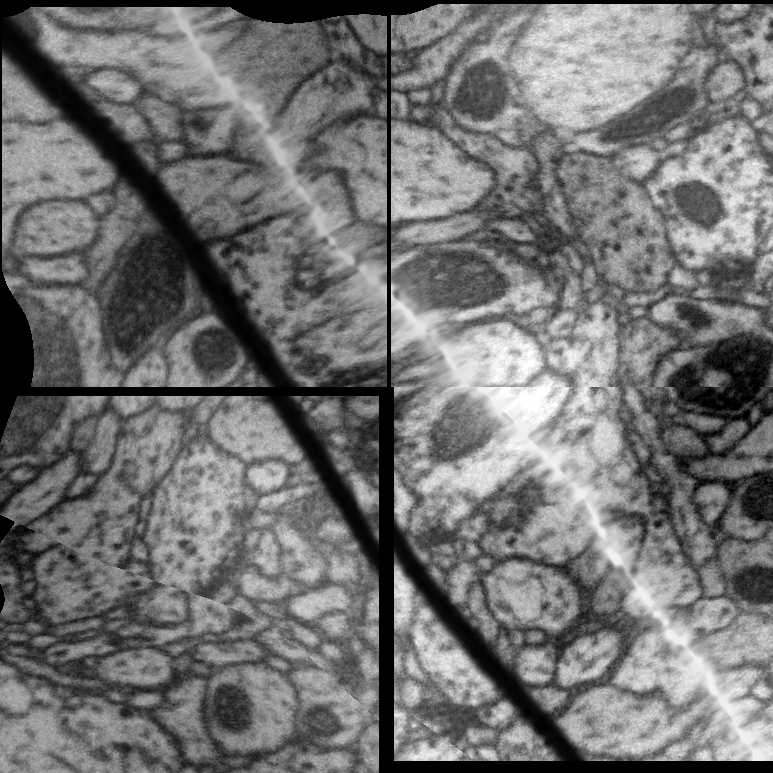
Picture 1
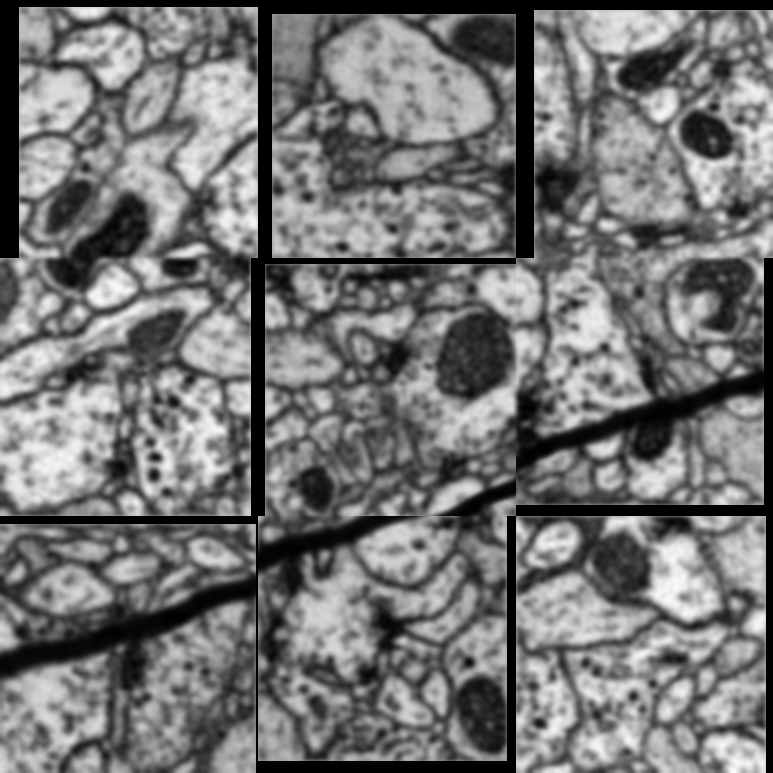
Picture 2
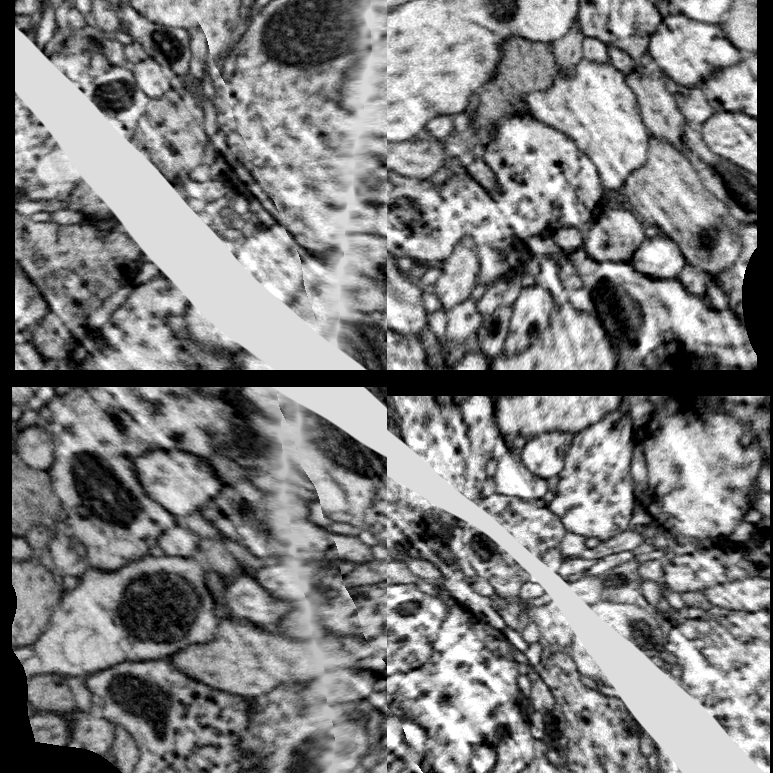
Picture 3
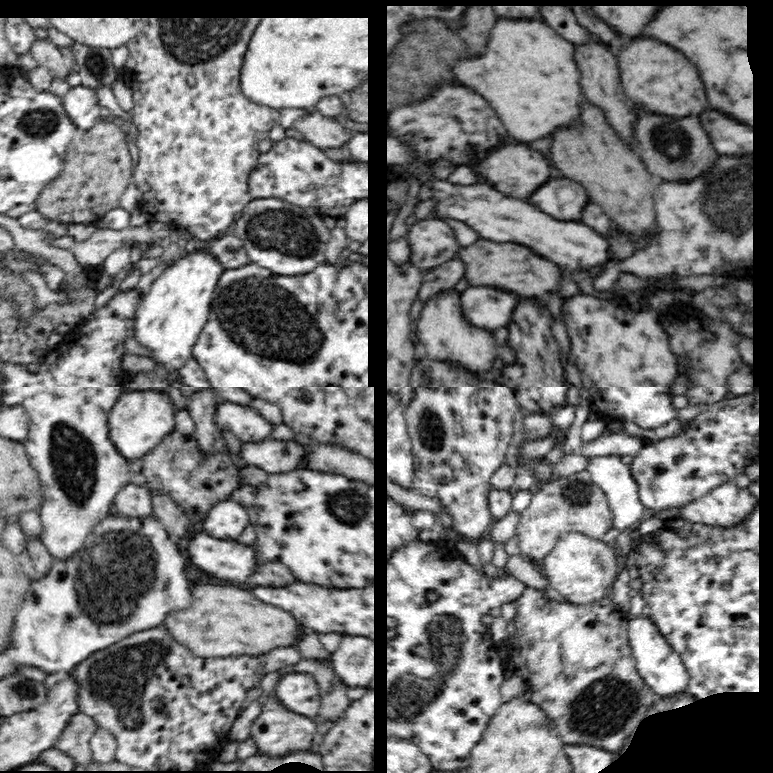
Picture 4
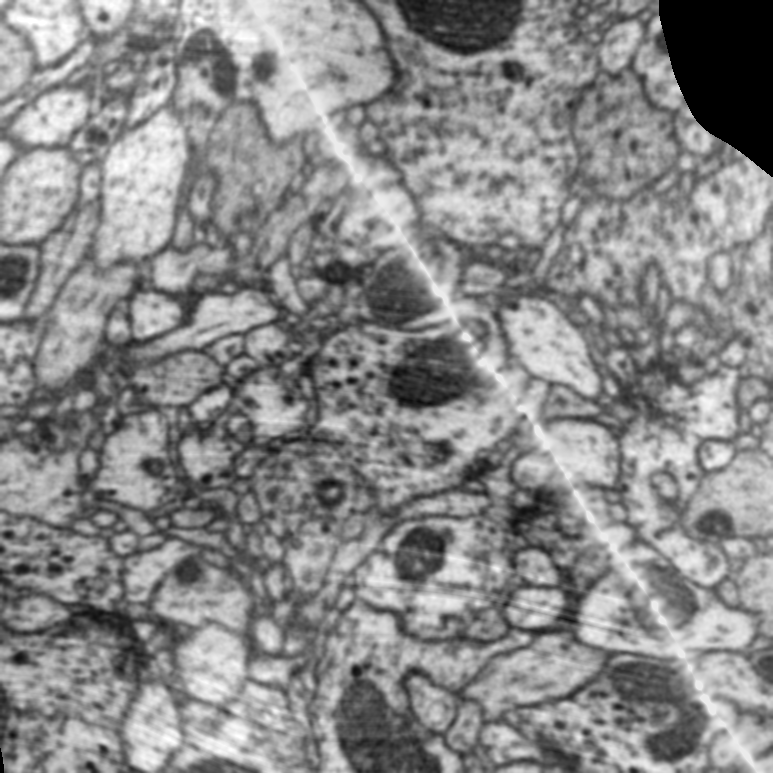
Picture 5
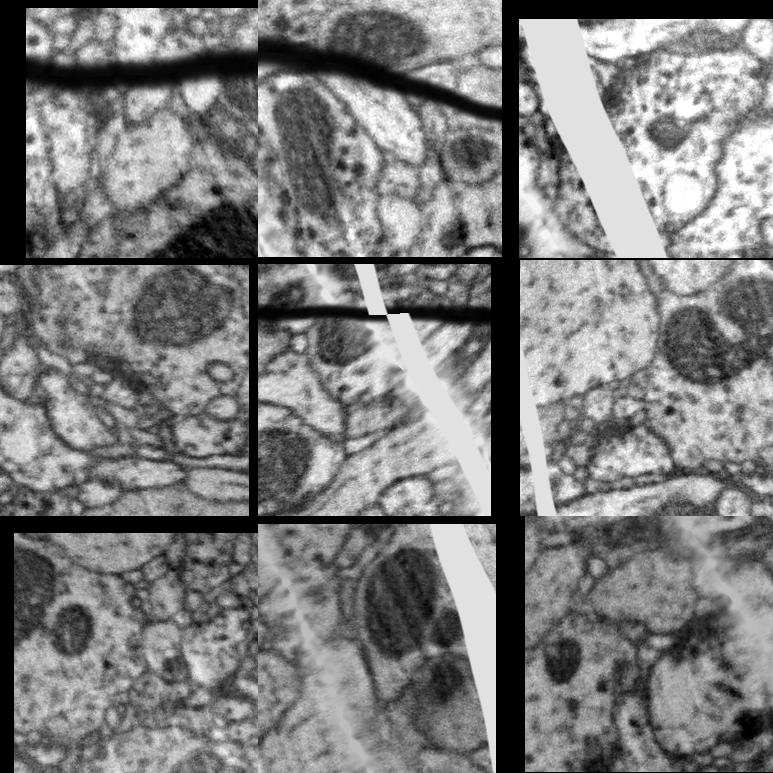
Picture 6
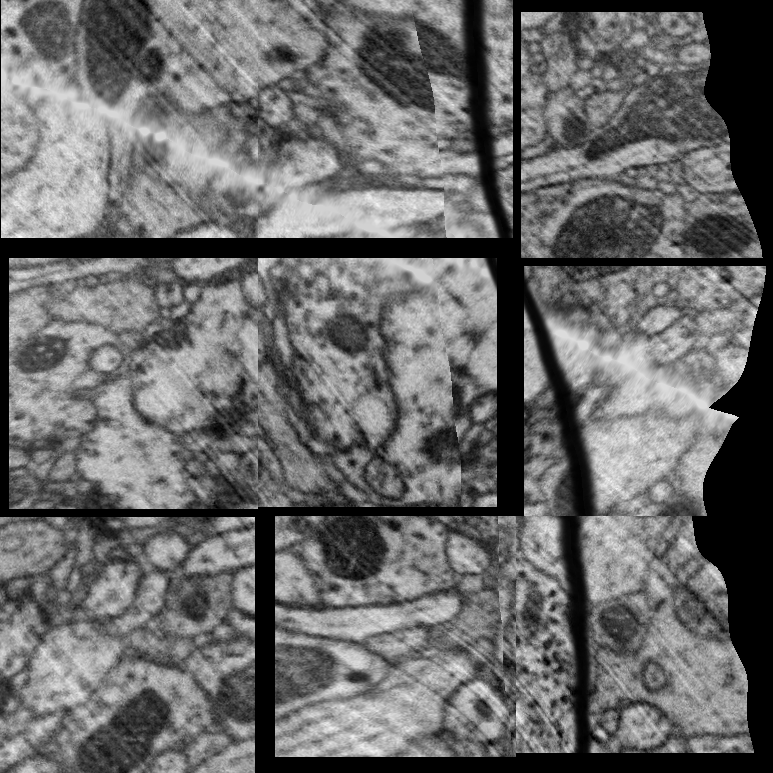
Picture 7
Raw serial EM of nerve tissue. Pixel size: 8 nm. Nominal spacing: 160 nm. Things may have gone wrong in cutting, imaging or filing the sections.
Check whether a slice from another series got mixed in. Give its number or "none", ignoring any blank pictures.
none

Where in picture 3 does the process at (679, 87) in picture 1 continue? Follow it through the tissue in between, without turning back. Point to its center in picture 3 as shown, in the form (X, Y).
(171, 48)

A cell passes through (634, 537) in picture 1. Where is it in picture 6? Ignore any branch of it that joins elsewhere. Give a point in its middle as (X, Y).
(761, 175)

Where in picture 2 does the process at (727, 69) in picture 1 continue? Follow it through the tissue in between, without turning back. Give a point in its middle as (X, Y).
(727, 29)

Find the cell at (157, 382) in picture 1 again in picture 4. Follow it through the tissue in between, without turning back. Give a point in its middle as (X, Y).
(561, 199)

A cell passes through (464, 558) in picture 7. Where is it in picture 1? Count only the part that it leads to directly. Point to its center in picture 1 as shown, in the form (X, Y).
(536, 666)

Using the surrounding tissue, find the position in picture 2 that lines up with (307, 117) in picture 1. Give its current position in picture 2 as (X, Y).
(335, 30)

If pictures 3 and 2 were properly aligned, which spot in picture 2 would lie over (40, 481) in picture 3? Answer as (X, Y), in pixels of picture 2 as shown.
(702, 429)

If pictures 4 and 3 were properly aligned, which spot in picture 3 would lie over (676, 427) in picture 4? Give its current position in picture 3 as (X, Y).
(723, 532)

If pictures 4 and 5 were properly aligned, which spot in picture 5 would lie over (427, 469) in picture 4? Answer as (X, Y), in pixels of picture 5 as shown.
(345, 519)

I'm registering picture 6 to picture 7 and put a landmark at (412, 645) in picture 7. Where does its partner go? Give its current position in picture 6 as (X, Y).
(367, 434)

